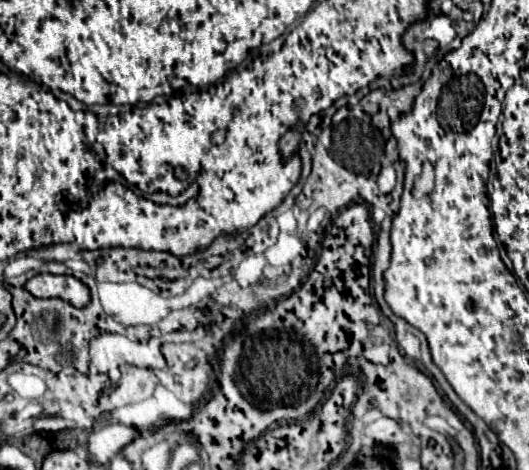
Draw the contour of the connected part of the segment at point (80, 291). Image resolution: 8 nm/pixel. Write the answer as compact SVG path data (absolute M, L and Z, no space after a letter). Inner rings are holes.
M35 275L25 283L25 289L37 299L59 297L73 303L75 307L85 307L89 303L89 289L71 275Z

